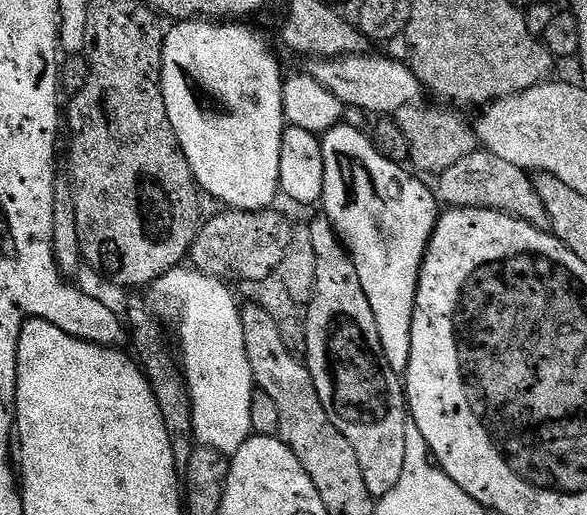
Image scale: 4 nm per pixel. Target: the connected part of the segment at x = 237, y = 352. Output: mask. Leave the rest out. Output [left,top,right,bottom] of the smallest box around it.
[149,265,257,457]

